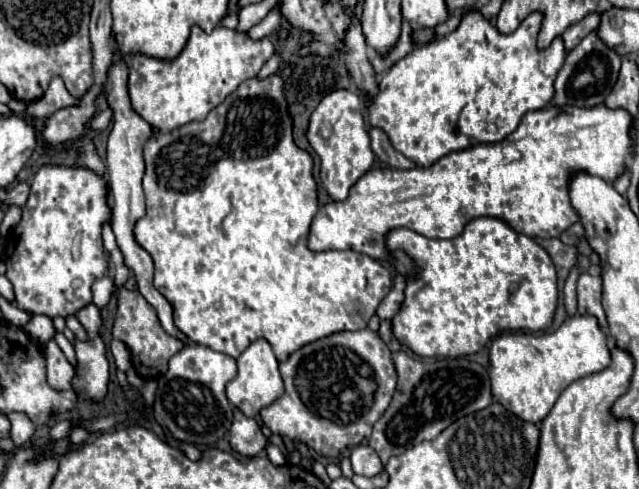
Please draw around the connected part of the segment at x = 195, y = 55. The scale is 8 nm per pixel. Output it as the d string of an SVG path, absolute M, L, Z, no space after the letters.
M217 25L213 29L213 33L205 35L205 31L201 27L193 27L187 45L183 47L183 51L175 59L157 59L157 57L141 55L141 53L133 55L131 73L129 73L131 103L133 103L135 111L149 125L159 127L159 131L171 131L171 129L181 127L191 121L203 121L207 117L207 113L213 107L217 107L219 103L223 103L223 99L227 95L231 95L243 81L255 77L261 71L261 67L265 65L265 61L273 55L273 51L275 51L275 43L271 41L271 37L263 37L259 41L253 41L253 39L249 39L247 33L227 29L223 25Z

